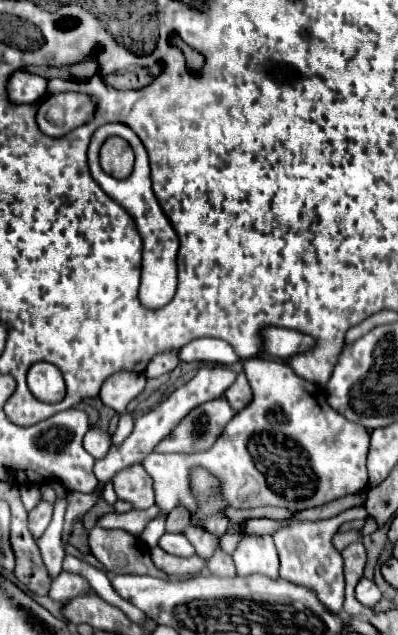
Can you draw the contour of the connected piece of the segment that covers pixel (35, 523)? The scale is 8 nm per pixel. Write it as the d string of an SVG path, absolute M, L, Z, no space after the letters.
M41 500L41 504L37 504L29 512L29 530L35 538L39 538L47 530L47 526L51 524L51 516L53 516L53 504L47 500Z

